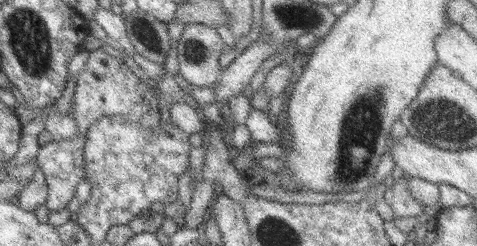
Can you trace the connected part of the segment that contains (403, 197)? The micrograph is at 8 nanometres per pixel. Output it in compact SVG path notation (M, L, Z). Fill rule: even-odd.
M404 174L396 179L393 185L384 191L384 202L390 207L395 218L406 218L408 216L418 217L423 212L423 206L412 198L407 187L408 176Z

